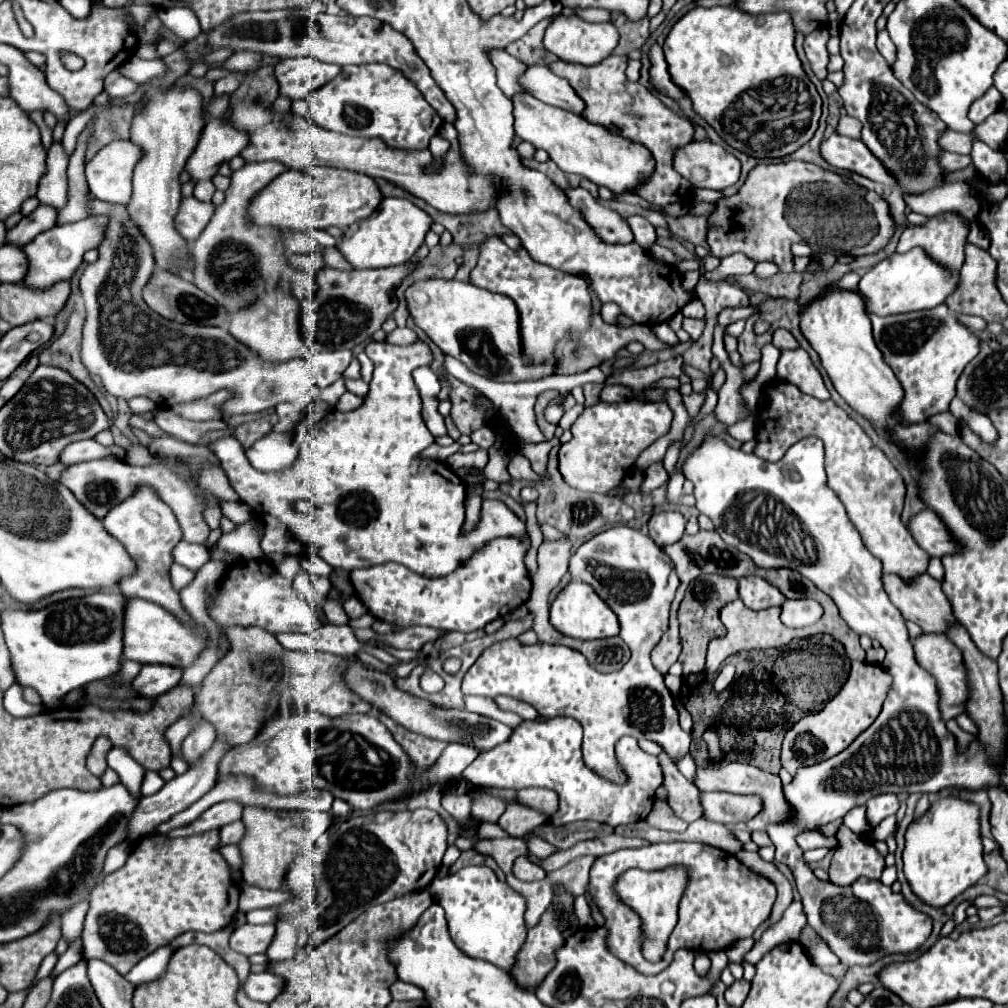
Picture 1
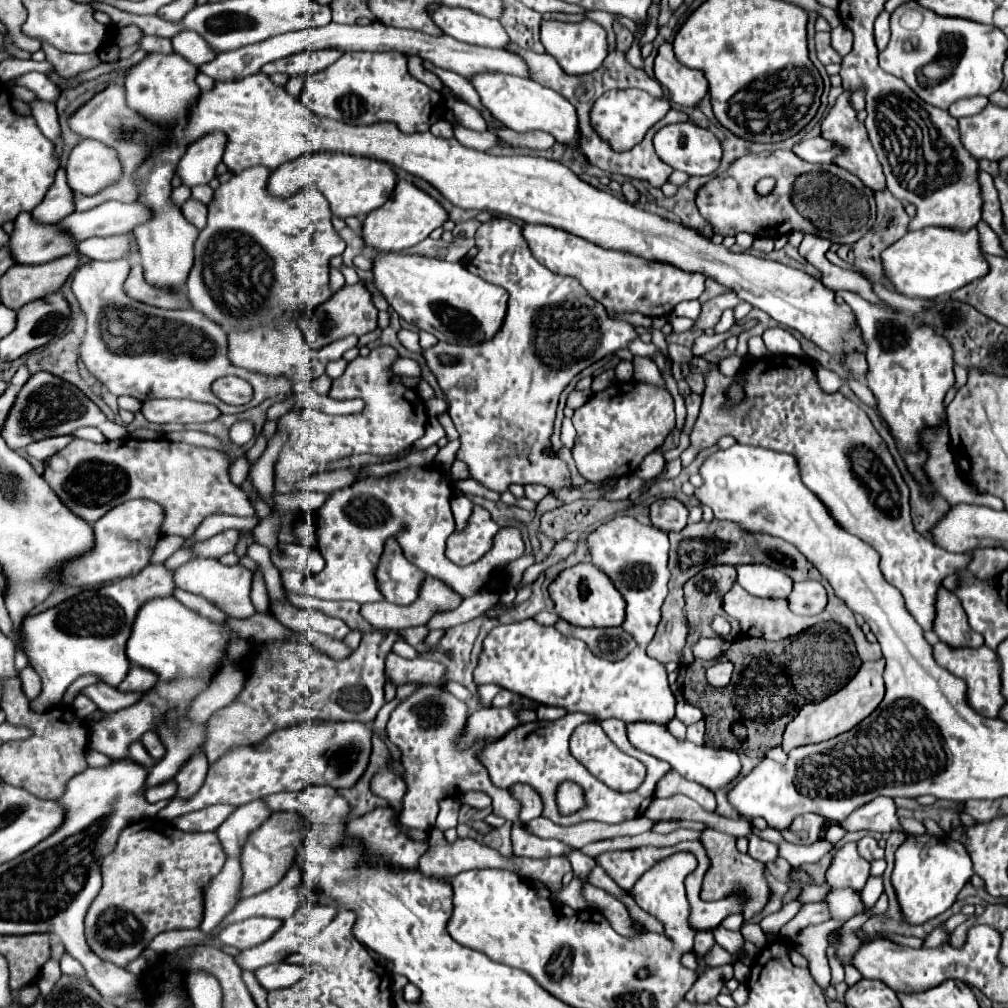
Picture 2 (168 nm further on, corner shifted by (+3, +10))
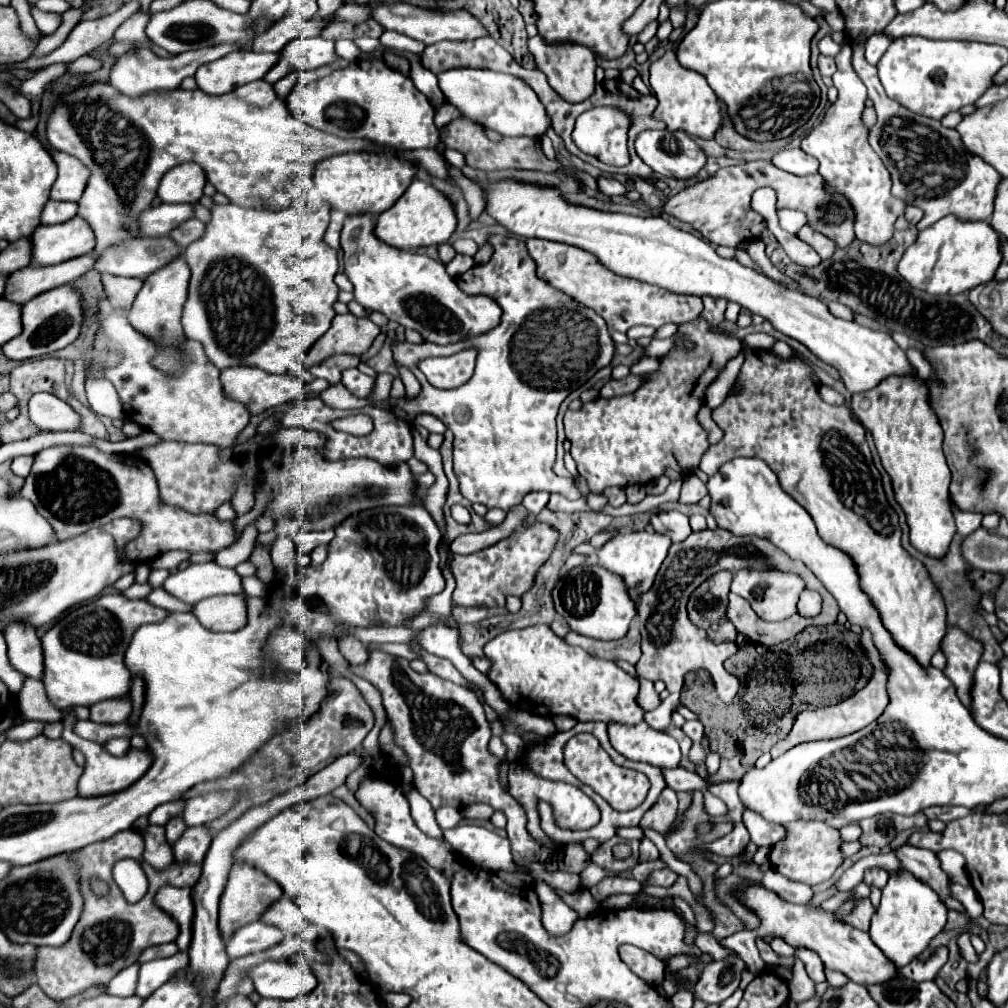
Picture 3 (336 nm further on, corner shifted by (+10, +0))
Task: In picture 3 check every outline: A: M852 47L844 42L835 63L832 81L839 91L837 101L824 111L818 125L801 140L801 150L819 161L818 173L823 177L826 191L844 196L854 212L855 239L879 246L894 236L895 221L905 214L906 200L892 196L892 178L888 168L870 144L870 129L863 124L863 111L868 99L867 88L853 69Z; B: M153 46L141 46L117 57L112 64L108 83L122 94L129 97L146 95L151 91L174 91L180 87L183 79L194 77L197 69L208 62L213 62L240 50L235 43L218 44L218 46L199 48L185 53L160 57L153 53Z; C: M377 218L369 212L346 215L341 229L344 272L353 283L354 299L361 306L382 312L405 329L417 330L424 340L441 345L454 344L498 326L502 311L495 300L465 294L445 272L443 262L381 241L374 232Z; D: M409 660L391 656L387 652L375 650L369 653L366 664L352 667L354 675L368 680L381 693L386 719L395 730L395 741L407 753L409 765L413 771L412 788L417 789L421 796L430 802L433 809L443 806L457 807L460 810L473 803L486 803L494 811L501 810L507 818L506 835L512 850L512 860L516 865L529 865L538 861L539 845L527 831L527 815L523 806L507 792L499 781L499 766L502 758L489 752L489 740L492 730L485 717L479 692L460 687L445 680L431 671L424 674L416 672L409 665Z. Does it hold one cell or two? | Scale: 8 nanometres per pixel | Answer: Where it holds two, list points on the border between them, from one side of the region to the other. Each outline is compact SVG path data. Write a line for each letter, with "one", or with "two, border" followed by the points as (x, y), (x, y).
A: one
B: one
C: one
D: one

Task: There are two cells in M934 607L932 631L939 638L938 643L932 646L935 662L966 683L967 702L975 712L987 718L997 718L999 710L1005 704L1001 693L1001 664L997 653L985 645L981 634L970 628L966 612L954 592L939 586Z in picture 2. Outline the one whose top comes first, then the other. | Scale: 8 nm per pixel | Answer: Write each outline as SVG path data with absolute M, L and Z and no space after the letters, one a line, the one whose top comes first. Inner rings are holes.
M939 586L934 607L932 631L938 635L939 641L954 647L979 648L985 645L983 636L970 628L966 612L954 592Z
M938 641L932 646L935 662L966 683L967 702L975 712L987 718L997 718L1005 704L1001 693L1001 664L997 653L988 646L979 648L954 647L950 643Z

